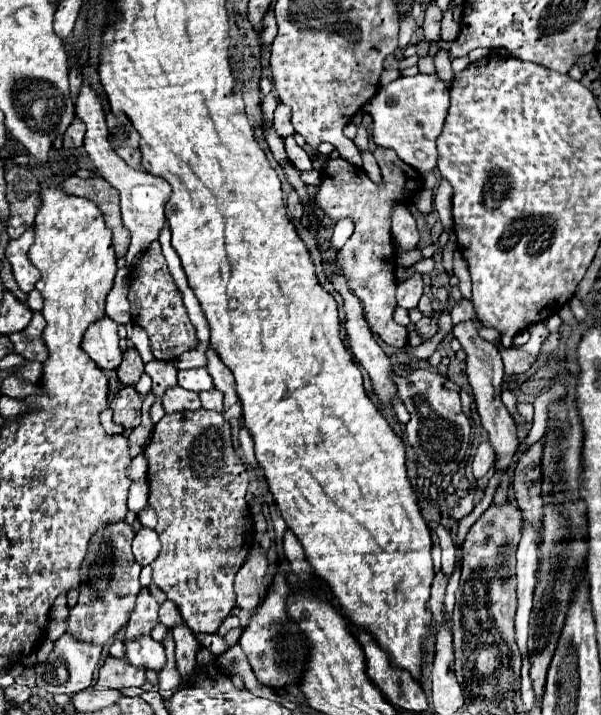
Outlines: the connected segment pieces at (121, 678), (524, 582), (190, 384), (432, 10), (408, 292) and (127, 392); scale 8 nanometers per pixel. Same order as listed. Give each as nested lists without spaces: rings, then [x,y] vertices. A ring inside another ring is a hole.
[[[108,657],[98,673],[98,685],[108,689],[122,689],[122,687],[142,687],[146,681],[146,669],[130,665],[126,659]]]
[[[528,521],[522,529],[522,541],[518,547],[518,563],[516,563],[516,579],[518,579],[518,611],[516,611],[516,641],[526,655],[526,639],[528,639],[528,615],[532,609],[532,595],[536,585],[536,569],[538,569],[538,529],[534,529]]]
[[[202,367],[202,369],[184,369],[184,371],[178,371],[178,385],[184,387],[184,389],[190,389],[190,391],[210,391],[214,385],[212,385],[212,377],[210,373]]]
[[[430,3],[426,7],[426,17],[424,17],[424,35],[428,41],[440,41],[440,19],[442,19],[442,11],[438,9],[438,5]]]
[[[412,275],[408,281],[400,283],[398,289],[396,289],[396,301],[400,307],[404,309],[414,309],[418,306],[418,301],[424,293],[424,283],[422,283],[422,277],[420,275]]]
[[[122,387],[110,403],[114,411],[114,423],[122,425],[124,429],[134,429],[140,425],[140,407],[142,399],[134,387]]]

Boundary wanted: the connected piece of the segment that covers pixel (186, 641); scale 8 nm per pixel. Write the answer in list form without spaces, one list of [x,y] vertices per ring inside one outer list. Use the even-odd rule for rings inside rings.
[[[176,625],[172,629],[174,633],[174,641],[176,641],[176,663],[178,663],[178,671],[182,677],[188,677],[194,667],[196,667],[196,651],[200,647],[200,643],[196,641],[192,629],[188,625]]]

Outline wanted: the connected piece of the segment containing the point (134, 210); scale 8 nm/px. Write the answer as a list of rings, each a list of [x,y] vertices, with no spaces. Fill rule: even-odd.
[[[84,79],[76,97],[76,117],[84,121],[86,125],[86,137],[84,137],[84,149],[88,151],[92,163],[96,165],[98,175],[102,175],[112,187],[118,189],[120,193],[120,207],[122,207],[122,221],[126,225],[126,229],[132,233],[132,243],[130,249],[126,253],[126,265],[132,267],[138,263],[138,257],[142,257],[142,253],[148,249],[148,245],[158,239],[160,229],[166,223],[166,201],[172,193],[170,185],[160,181],[160,177],[154,177],[146,171],[138,171],[138,169],[130,169],[130,165],[126,165],[116,153],[114,149],[110,149],[110,143],[106,139],[106,121],[104,121],[104,107],[102,107],[102,99],[98,97],[98,93],[92,89],[92,85]]]

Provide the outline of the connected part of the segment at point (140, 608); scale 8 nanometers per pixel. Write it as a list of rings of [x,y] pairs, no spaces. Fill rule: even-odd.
[[[142,589],[136,599],[136,607],[130,615],[128,627],[126,627],[126,639],[150,635],[152,627],[158,623],[158,603],[150,595],[148,589]]]

